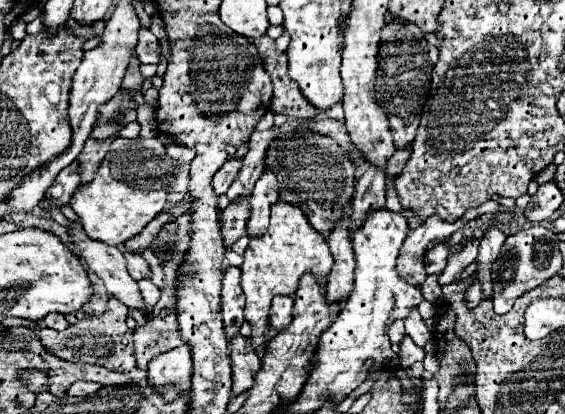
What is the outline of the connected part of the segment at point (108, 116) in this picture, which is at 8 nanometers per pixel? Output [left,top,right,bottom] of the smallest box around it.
[90,95,136,139]

